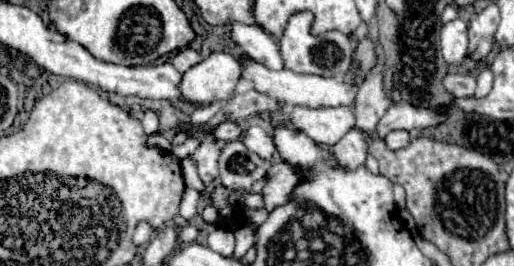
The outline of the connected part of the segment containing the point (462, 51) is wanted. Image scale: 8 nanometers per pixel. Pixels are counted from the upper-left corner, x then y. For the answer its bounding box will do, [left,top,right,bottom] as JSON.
[440,18,468,66]

